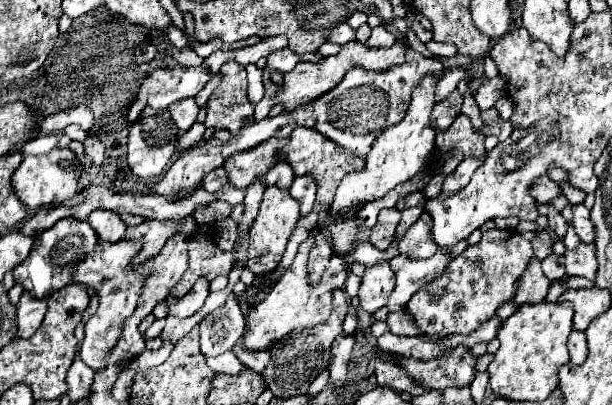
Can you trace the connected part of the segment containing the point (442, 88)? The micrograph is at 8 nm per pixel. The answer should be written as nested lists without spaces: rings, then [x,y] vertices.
[[[468,67],[450,69],[450,71],[448,71],[440,81],[438,81],[438,85],[436,85],[436,103],[438,103],[438,101],[448,99],[448,95],[456,89],[458,81],[460,81],[460,79],[464,79],[468,73],[470,73],[470,69],[468,69]]]

